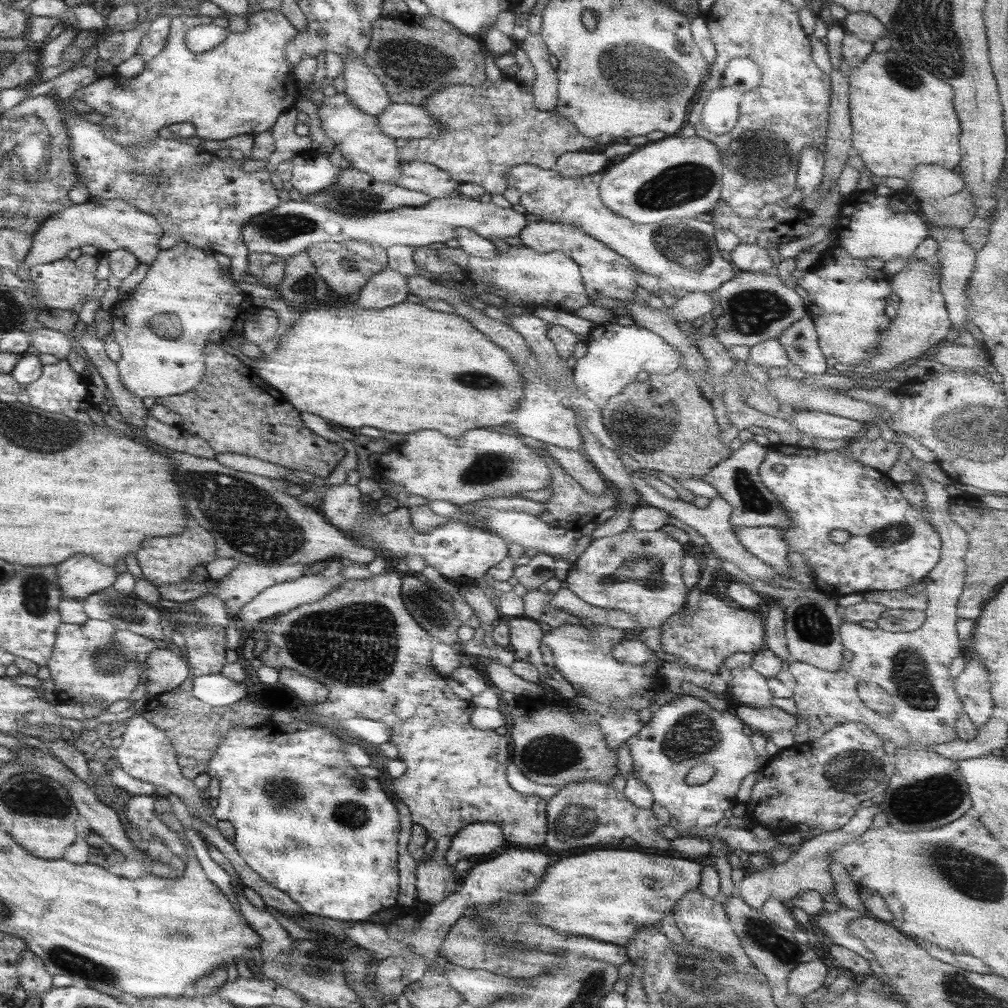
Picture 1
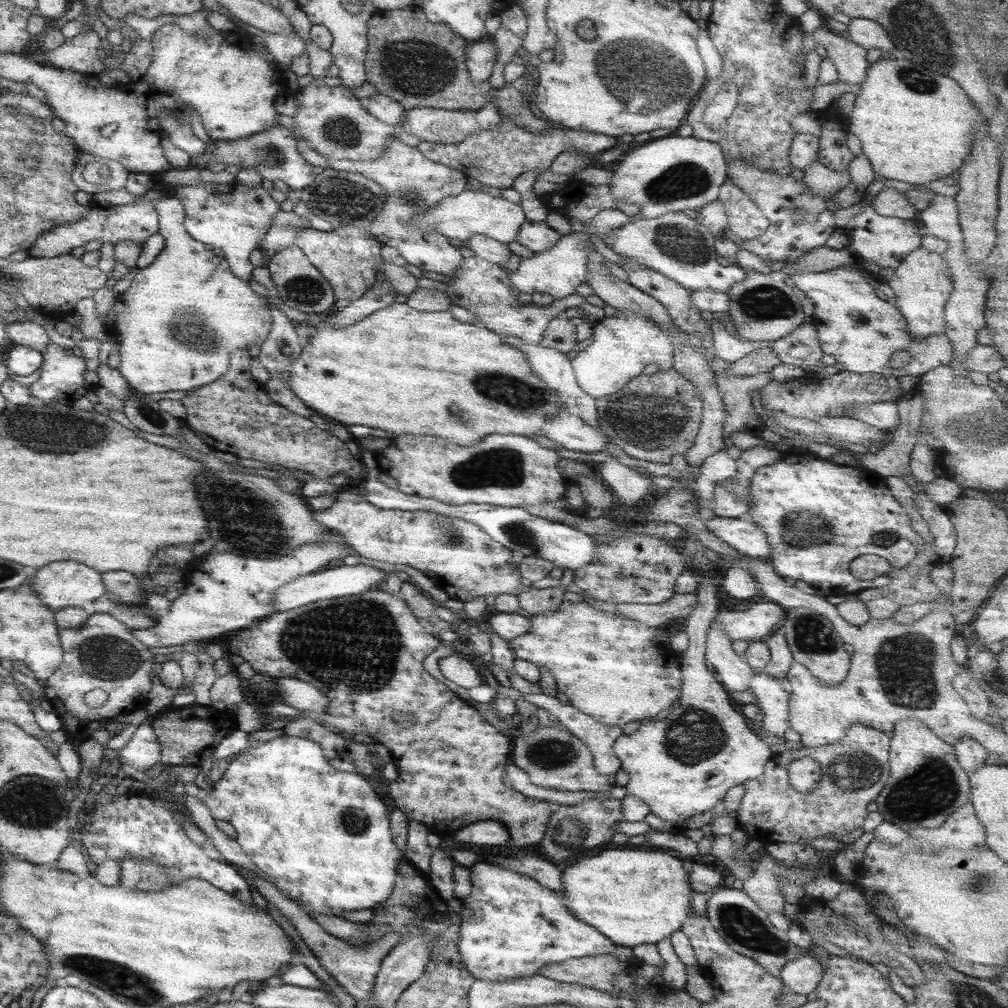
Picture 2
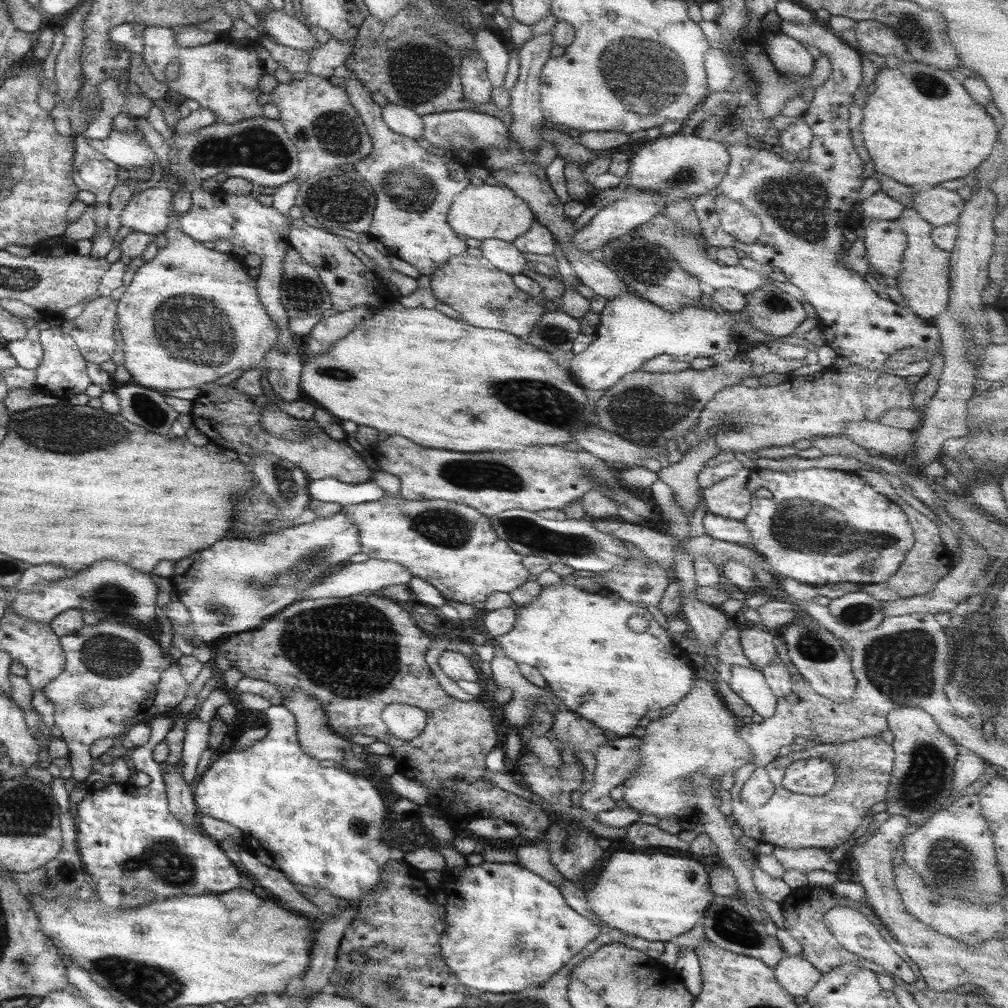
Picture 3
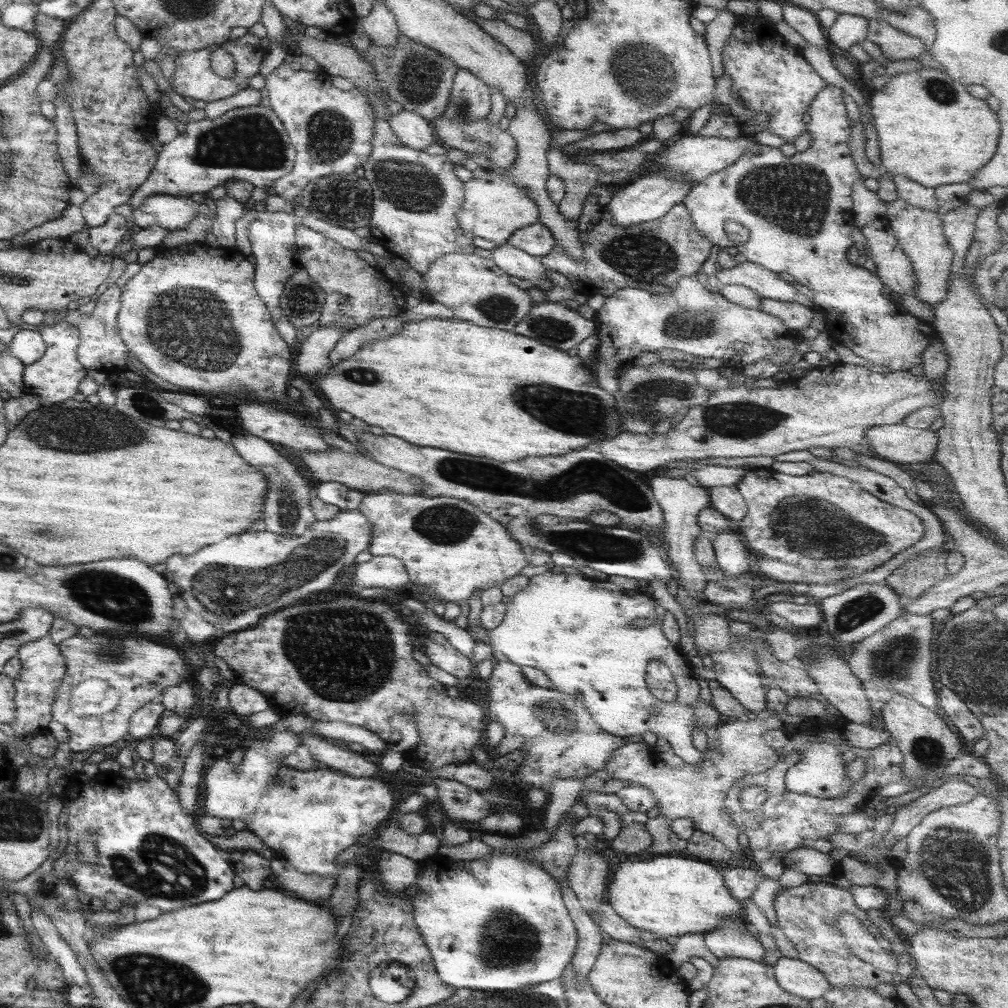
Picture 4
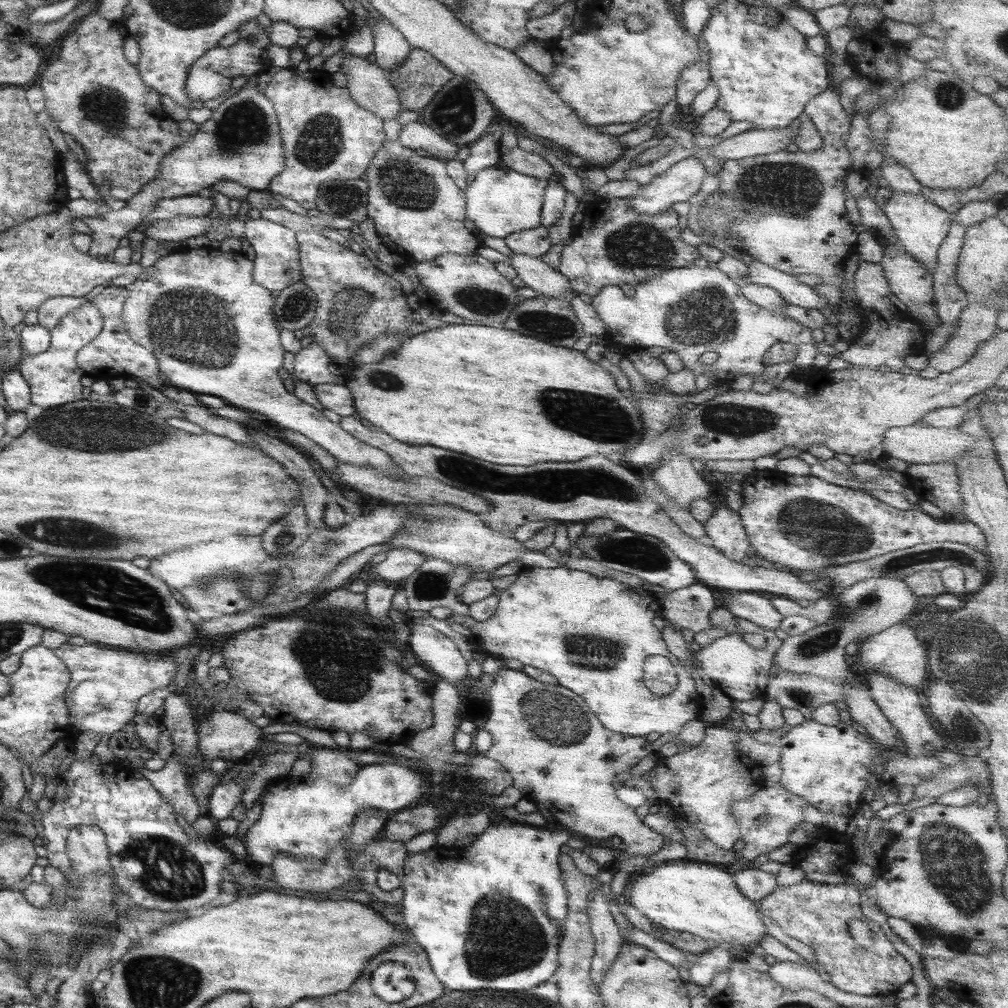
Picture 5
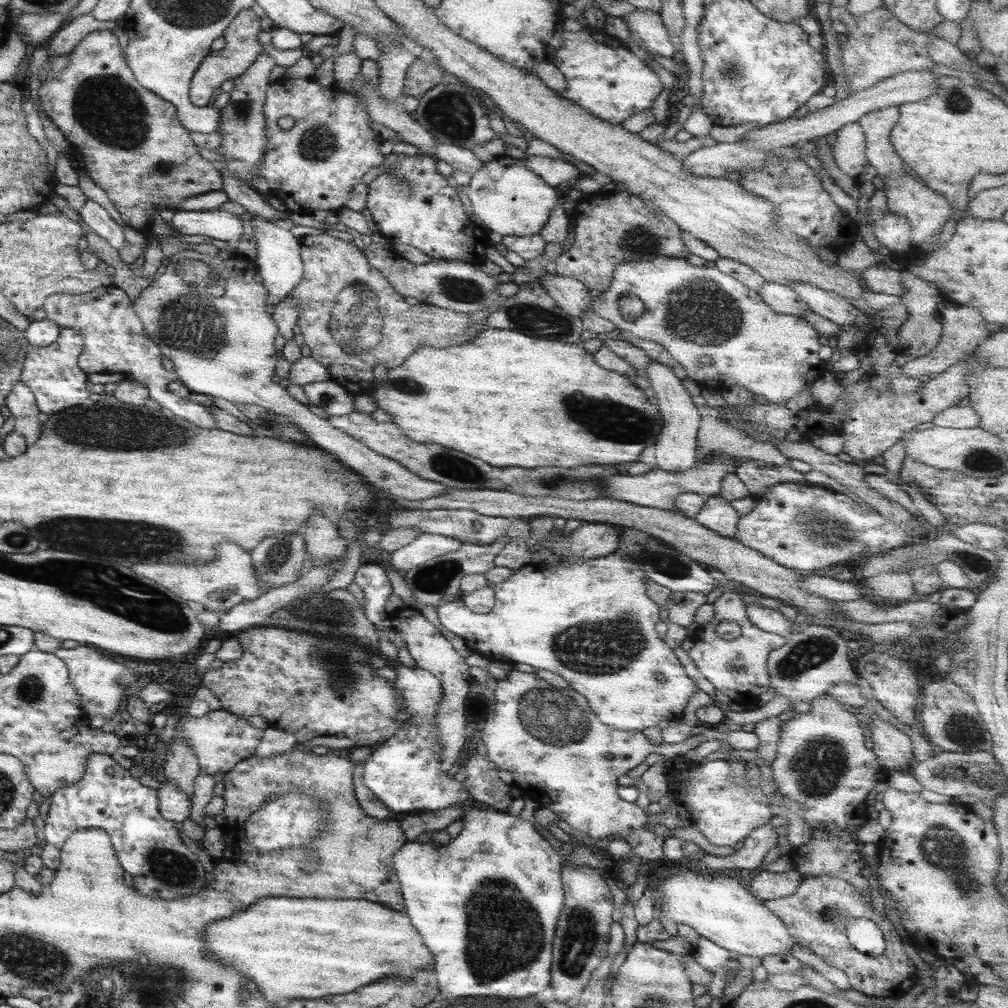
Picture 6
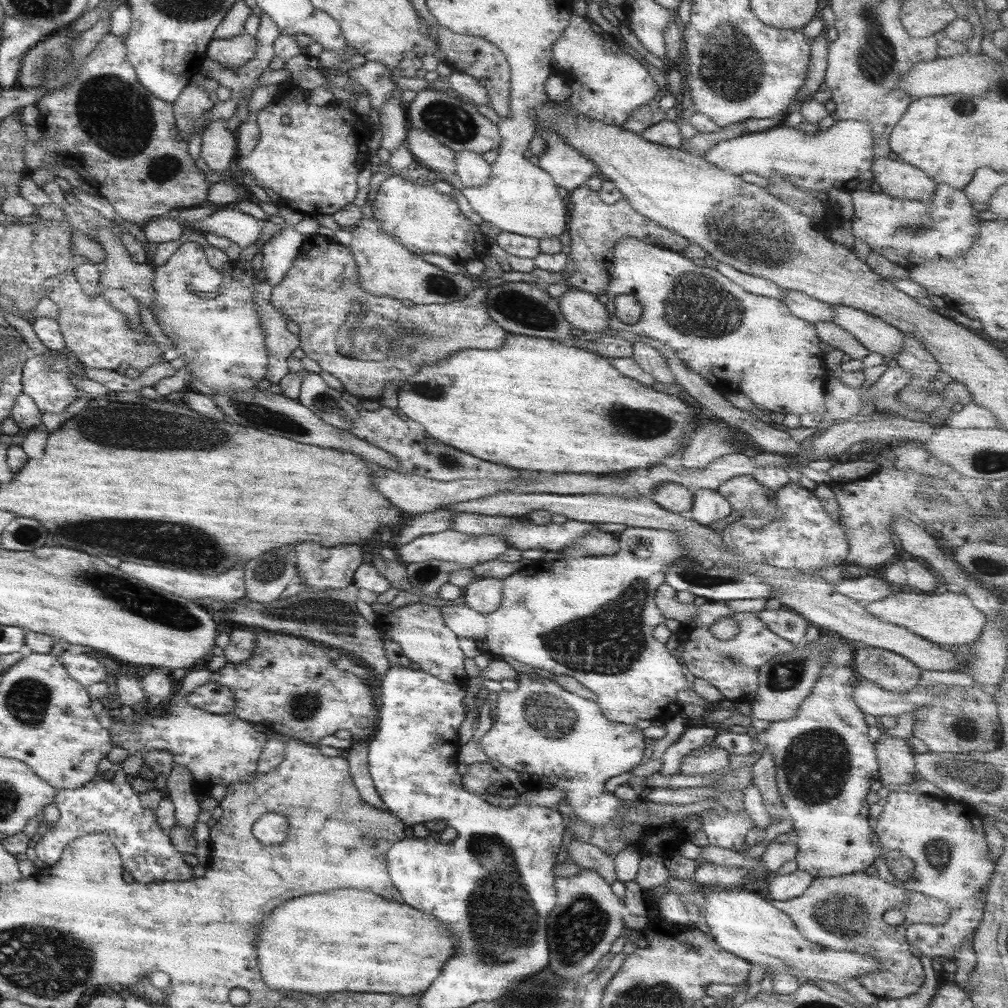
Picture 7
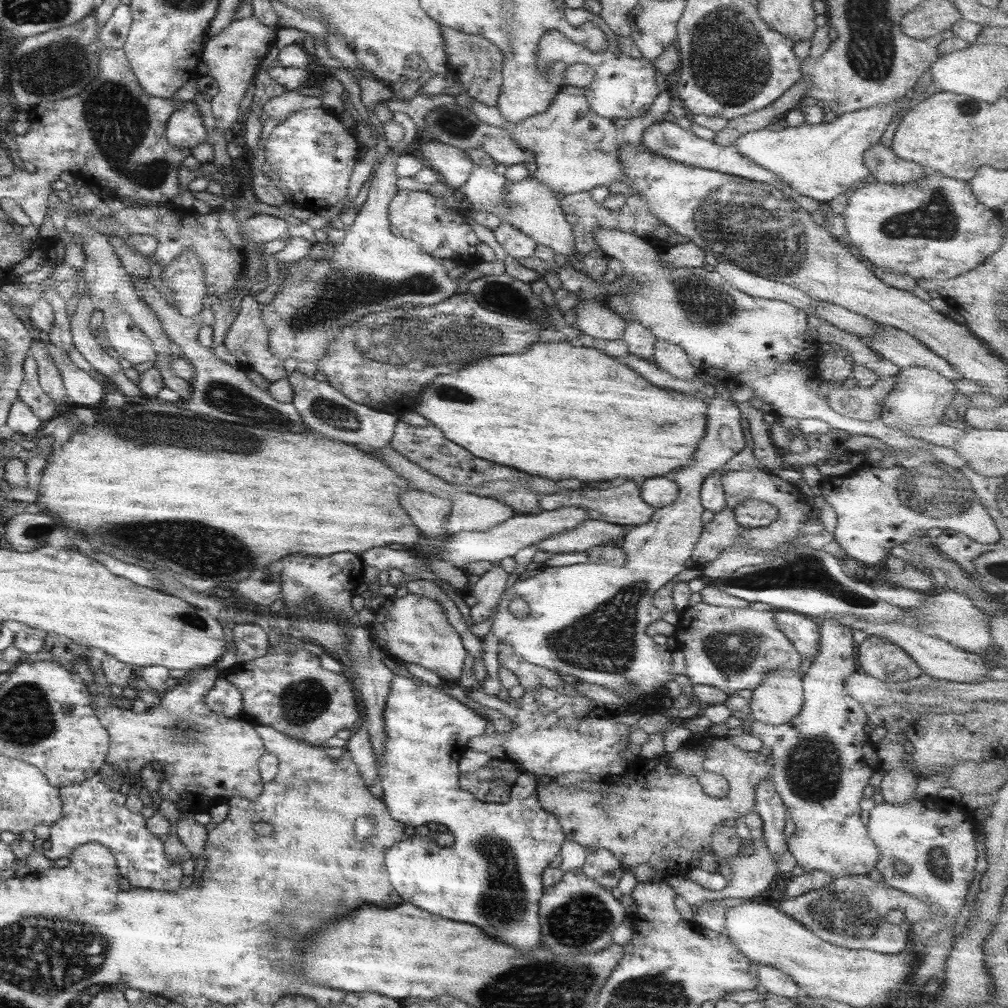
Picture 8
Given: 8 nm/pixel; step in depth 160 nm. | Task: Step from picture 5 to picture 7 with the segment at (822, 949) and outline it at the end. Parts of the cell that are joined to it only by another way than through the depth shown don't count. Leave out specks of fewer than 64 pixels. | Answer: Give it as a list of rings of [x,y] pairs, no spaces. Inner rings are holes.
[[[863,871],[858,873],[851,873],[848,875],[838,876],[838,877],[813,877],[811,884],[799,895],[795,898],[787,899],[786,901],[773,901],[770,903],[781,912],[784,912],[790,919],[791,922],[795,925],[795,928],[803,935],[803,938],[806,938],[809,942],[813,944],[822,946],[826,949],[836,950],[836,951],[845,951],[845,952],[854,952],[859,954],[864,954],[874,958],[876,961],[880,962],[880,966],[878,966],[877,975],[872,976],[863,976],[855,979],[861,986],[864,986],[871,994],[878,996],[879,998],[885,998],[889,1000],[895,1000],[898,998],[905,998],[910,994],[915,994],[919,990],[919,987],[923,985],[924,980],[924,972],[922,969],[922,963],[919,960],[919,956],[914,953],[914,951],[908,946],[907,941],[904,939],[904,934],[906,928],[912,924],[929,924],[933,926],[939,926],[948,920],[950,917],[950,910],[948,906],[944,902],[939,902],[937,899],[925,896],[924,894],[905,889],[903,887],[899,887],[897,885],[889,884],[884,880],[881,880],[876,875],[867,875]],[[889,908],[897,908],[903,912],[905,915],[905,919],[902,924],[899,925],[888,925],[883,921],[883,912],[885,910],[889,910]]]

